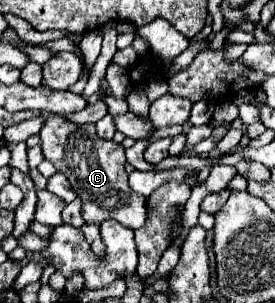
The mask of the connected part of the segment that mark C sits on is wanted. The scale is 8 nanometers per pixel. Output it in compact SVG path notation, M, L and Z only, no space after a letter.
M49 114L45 118L45 124L39 132L41 136L41 148L45 158L57 168L57 172L63 172L67 176L67 180L71 182L73 190L77 192L77 196L83 200L83 220L87 224L101 224L105 220L117 220L123 226L137 230L143 226L145 218L147 218L147 210L145 210L145 196L135 194L129 184L127 184L127 172L123 170L125 166L125 148L121 144L115 144L113 140L103 140L97 136L95 132L95 124L75 124L69 122L57 114Z

